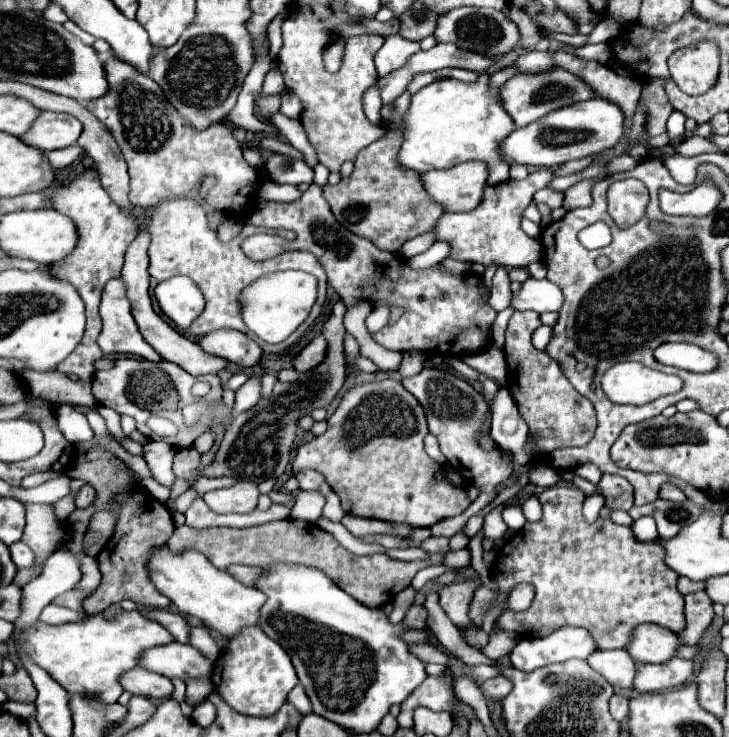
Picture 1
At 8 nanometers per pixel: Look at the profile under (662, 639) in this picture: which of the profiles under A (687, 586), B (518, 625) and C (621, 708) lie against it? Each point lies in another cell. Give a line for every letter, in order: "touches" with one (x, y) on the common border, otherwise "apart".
A: apart
B: touches (649, 623)
C: apart

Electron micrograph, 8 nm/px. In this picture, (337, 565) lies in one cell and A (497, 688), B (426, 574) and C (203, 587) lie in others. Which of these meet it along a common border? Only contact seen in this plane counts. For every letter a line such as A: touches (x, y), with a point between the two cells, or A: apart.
A: apart
B: touches (421, 569)
C: touches (199, 552)

